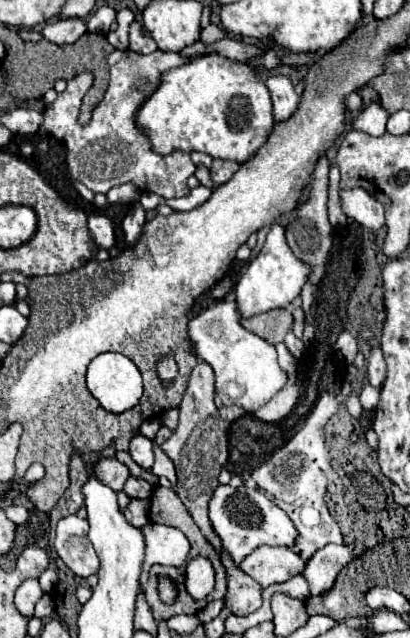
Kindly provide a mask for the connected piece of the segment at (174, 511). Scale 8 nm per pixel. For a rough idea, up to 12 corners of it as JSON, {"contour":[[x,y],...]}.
{"contour":[[174,489],[150,495],[150,521],[180,529],[190,555],[204,555],[216,569],[212,601],[226,593],[220,553],[190,519]]}

